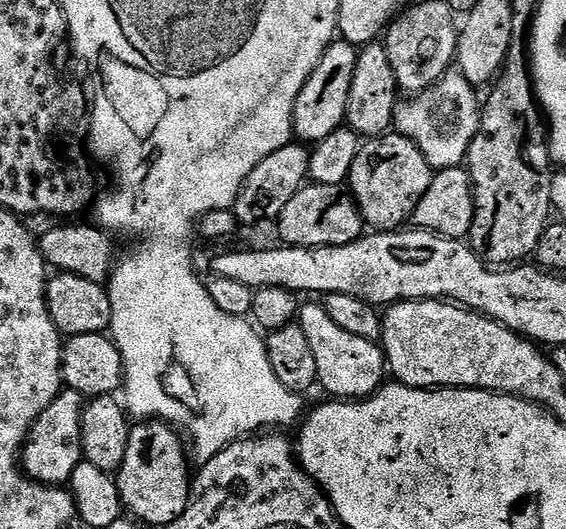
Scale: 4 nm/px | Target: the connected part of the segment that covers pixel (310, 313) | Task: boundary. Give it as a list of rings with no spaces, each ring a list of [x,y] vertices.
[[[301,304],[298,309],[298,324],[310,343],[310,352],[318,367],[316,380],[319,388],[328,392],[332,399],[363,399],[371,396],[385,382],[386,362],[384,350],[377,342],[362,339],[362,335],[350,335],[338,327],[330,315],[326,315],[323,304]]]

